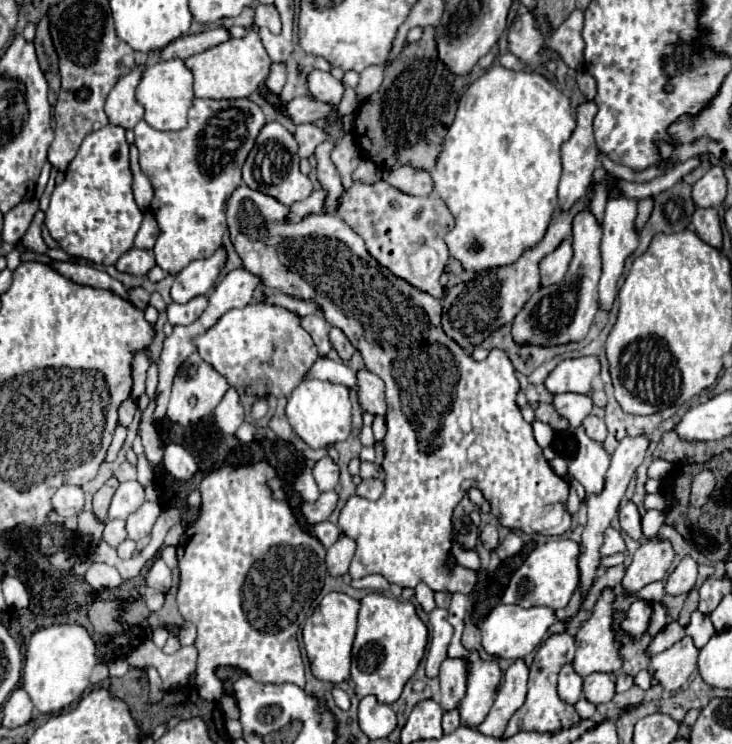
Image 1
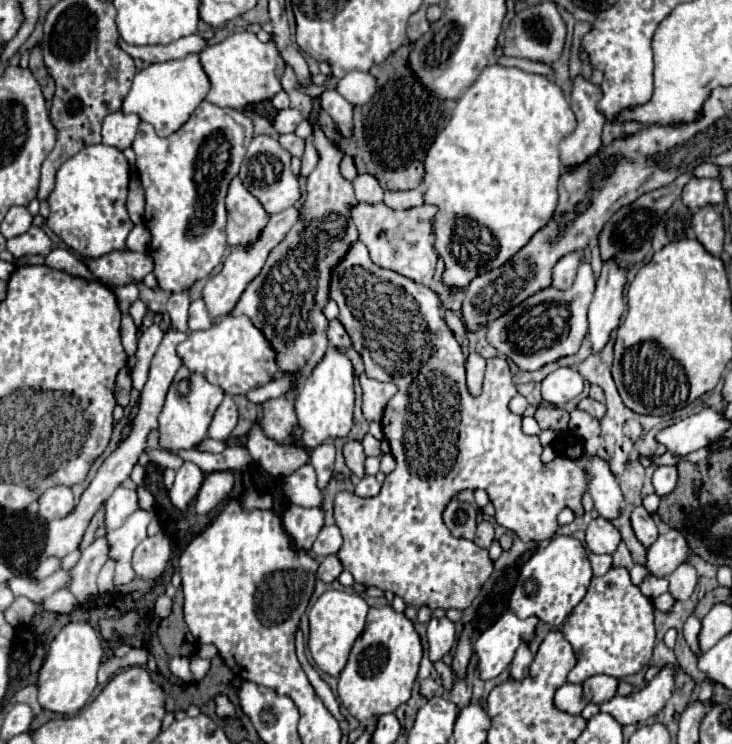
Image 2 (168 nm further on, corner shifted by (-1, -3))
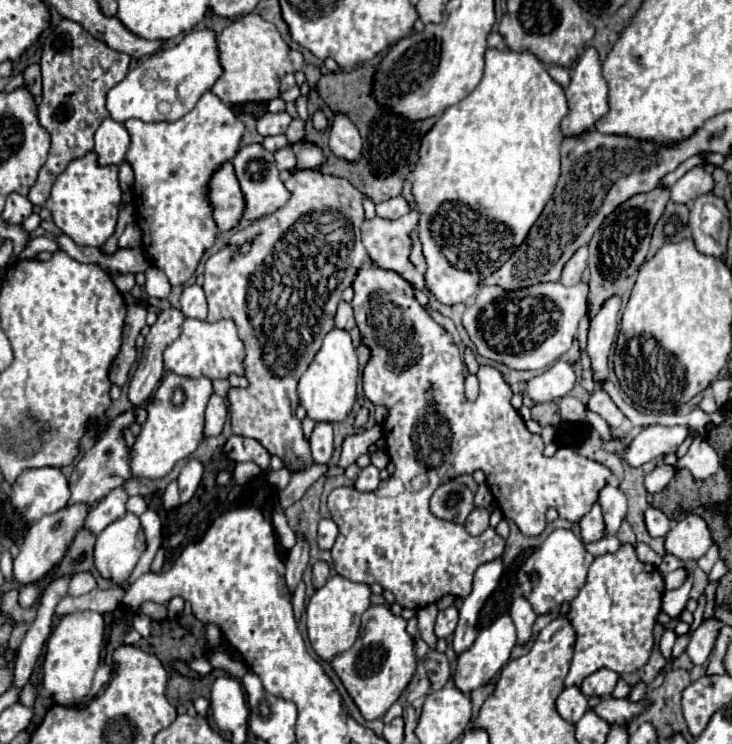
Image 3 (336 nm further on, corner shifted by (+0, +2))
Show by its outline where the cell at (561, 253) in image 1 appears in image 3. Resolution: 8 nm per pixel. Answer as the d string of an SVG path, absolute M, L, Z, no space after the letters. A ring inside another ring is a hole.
M587 246L579 248L563 266L563 274L561 274L561 284L563 286L573 286L581 280L581 274L587 266Z

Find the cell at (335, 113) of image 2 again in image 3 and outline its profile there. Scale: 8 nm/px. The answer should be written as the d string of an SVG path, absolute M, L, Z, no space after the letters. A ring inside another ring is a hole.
M335 112L329 128L329 148L345 160L357 160L361 146L363 142L359 130L351 122L351 118L345 112Z

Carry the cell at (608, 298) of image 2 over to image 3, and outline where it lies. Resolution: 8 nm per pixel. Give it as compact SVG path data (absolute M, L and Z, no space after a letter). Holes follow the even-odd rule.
M613 294L603 302L601 310L591 318L587 352L593 362L595 380L607 378L607 358L609 358L609 350L613 346L613 340L617 338L619 310L621 310L621 296Z

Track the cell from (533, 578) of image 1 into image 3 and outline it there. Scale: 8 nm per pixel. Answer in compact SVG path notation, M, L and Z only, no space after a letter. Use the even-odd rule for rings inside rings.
M553 530L549 538L543 542L543 546L537 548L517 572L519 588L523 596L531 602L533 612L551 614L559 610L563 604L571 602L585 586L585 578L591 562L593 556L585 550L581 538L577 538L571 530Z

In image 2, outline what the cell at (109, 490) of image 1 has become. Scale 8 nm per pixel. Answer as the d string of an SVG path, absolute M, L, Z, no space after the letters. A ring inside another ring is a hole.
M100 507L100 509L96 511L96 515L92 517L92 521L90 521L88 529L86 529L86 535L84 535L84 539L82 539L82 547L90 545L94 539L98 539L98 537L102 537L102 535L106 535L106 527L104 527L104 507Z

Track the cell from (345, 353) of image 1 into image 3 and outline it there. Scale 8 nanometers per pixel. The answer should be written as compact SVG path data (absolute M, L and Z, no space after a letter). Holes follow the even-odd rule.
M341 302L339 304L337 314L335 314L335 328L341 328L341 330L355 328L355 318L353 318L351 304L347 304L347 302Z

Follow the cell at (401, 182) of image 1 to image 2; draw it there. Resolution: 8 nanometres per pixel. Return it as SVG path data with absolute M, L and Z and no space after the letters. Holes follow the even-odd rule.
M410 189L410 191L386 191L384 193L384 203L390 209L412 209L424 203L422 199L422 189Z

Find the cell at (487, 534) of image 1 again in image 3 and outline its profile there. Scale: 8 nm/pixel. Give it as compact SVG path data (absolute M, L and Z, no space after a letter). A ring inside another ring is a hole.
M485 508L481 510L473 510L471 516L467 518L467 524L465 524L465 530L471 534L471 536L479 536L483 534L485 530L489 528L489 512Z

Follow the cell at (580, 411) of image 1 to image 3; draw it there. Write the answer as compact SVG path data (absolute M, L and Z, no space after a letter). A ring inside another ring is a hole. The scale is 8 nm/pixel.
M599 388L591 394L591 398L589 398L589 402L587 402L587 408L589 408L591 412L599 414L611 428L617 428L617 426L621 426L621 422L623 422L621 410L613 404L613 400L609 398L609 394L603 392L603 390L599 390Z

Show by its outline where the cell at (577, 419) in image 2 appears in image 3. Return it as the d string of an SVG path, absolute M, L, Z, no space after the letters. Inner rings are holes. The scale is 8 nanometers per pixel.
M565 396L559 400L559 410L561 410L561 418L567 422L583 422L587 408L581 400L573 398L573 396Z

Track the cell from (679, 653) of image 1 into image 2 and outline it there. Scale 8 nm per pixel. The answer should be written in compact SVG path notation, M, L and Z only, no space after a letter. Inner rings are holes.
M666 665L660 673L642 689L626 695L612 697L610 701L600 705L600 711L612 715L622 727L642 723L654 717L668 703L674 689L674 667Z

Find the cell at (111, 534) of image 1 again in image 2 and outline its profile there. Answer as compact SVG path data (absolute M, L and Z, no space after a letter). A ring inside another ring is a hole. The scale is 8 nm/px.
M100 537L82 551L82 557L78 559L78 563L68 571L70 581L66 589L72 595L76 595L76 599L82 599L82 603L98 595L96 575L100 567L106 563L106 559L108 559L108 543L106 543L106 537Z

